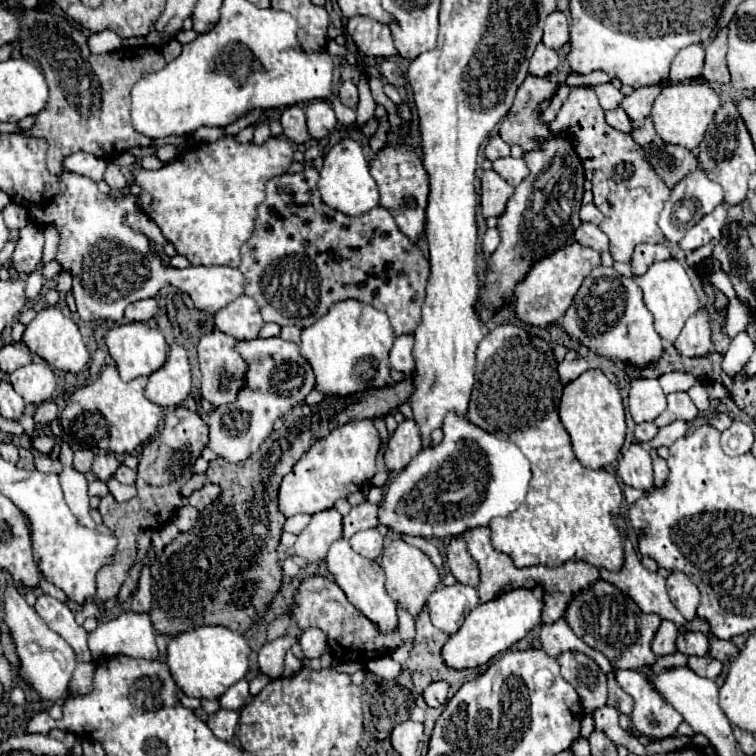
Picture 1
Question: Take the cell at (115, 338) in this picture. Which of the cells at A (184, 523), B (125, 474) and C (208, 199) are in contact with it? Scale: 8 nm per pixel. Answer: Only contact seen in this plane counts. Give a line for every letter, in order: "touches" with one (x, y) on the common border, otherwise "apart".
A: apart
B: apart
C: apart

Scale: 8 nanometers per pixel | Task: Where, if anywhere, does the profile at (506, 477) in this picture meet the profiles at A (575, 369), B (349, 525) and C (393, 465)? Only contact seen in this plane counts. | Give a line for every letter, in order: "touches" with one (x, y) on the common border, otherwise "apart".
A: apart
B: touches (376, 515)
C: touches (410, 462)

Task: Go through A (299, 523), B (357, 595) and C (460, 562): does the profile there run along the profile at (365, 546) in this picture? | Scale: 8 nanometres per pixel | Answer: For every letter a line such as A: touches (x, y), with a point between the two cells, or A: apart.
A: apart
B: touches (359, 553)
C: apart

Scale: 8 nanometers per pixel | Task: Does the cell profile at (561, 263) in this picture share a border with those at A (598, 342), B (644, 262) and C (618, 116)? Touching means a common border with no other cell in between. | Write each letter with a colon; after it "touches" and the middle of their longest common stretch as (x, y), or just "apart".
A: touches (578, 290)
B: apart
C: apart

